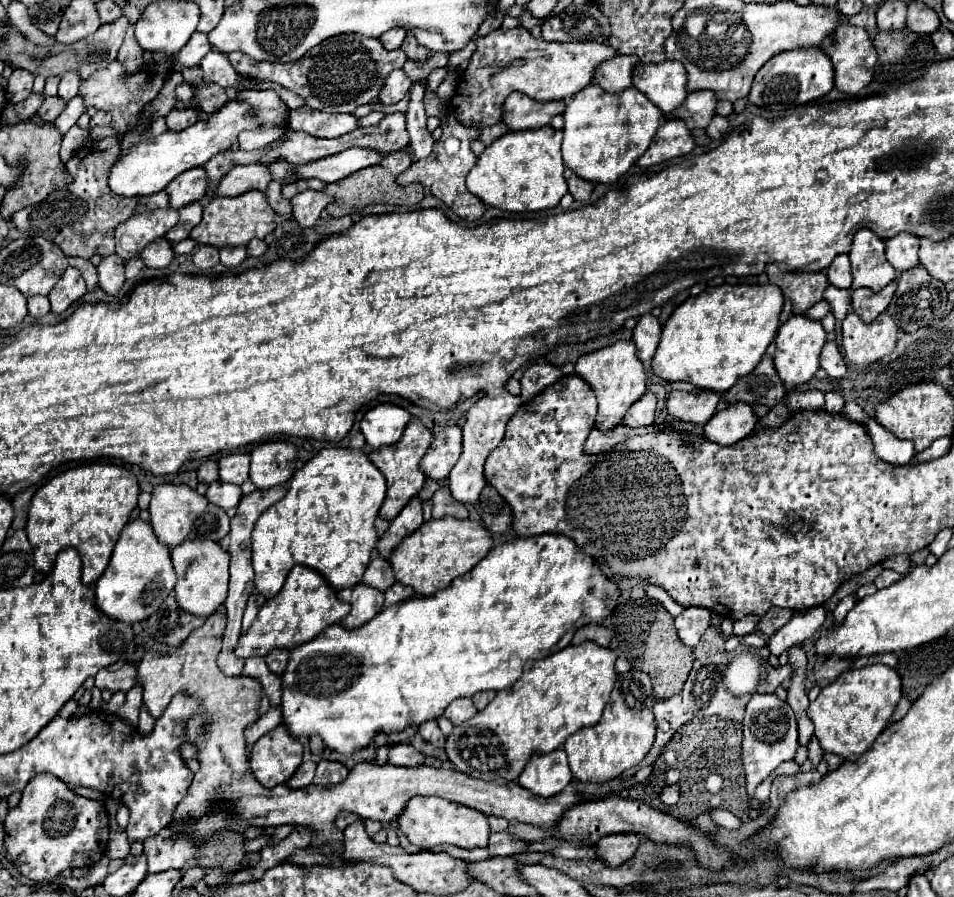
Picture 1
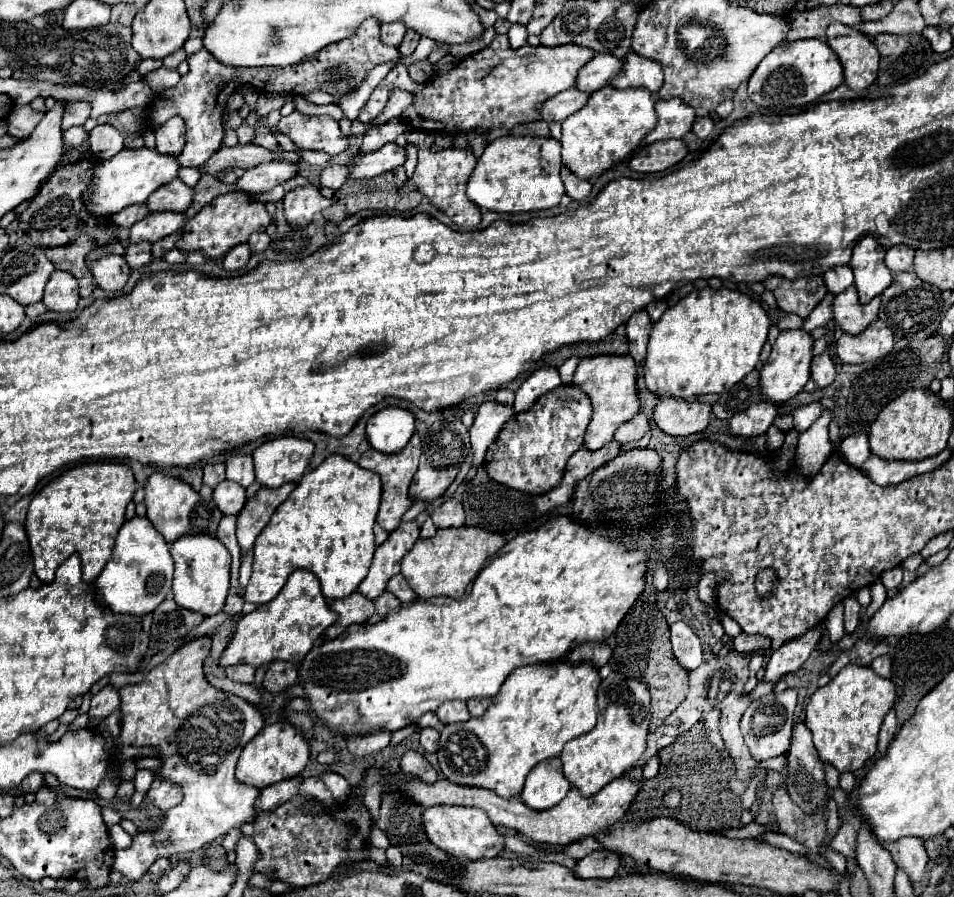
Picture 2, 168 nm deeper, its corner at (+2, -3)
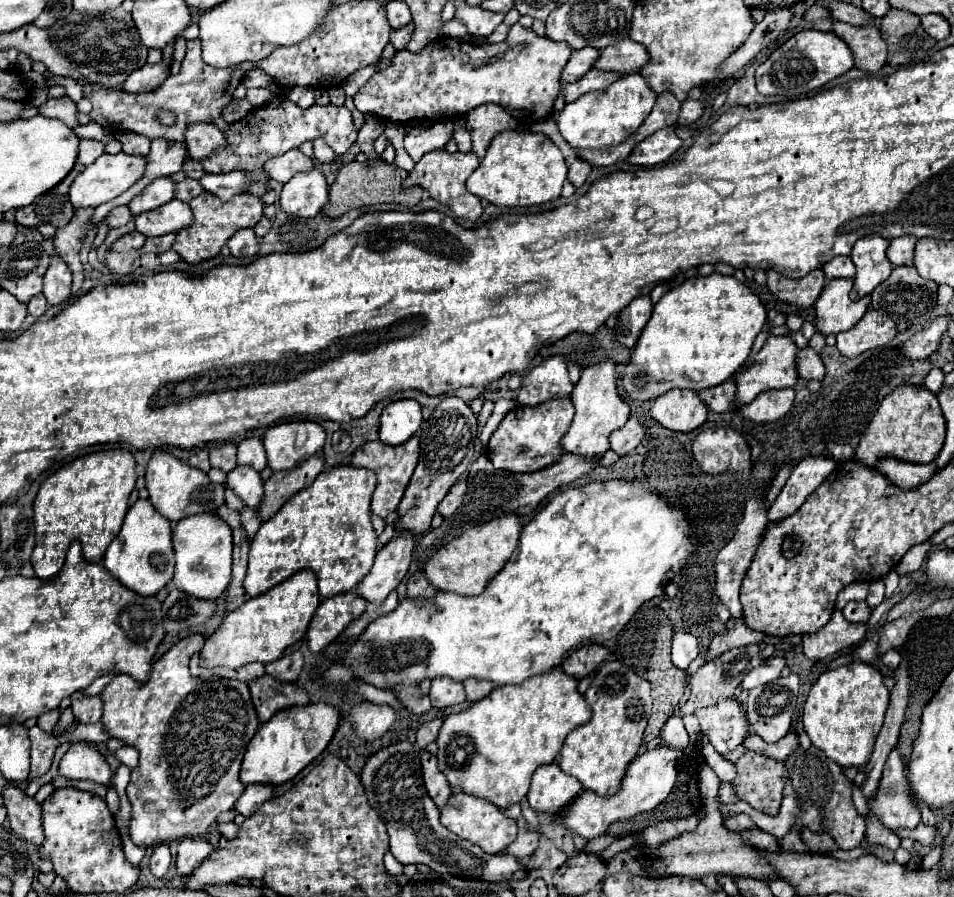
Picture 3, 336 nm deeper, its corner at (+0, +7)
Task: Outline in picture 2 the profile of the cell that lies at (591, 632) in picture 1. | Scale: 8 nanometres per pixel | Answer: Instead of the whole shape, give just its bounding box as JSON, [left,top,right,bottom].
[568,642,612,668]

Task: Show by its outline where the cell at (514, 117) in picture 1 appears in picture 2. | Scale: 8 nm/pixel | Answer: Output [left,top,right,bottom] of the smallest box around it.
[540,88,590,124]

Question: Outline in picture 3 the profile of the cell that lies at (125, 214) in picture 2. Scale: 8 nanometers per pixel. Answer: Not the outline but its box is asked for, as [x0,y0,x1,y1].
[104,206,132,228]

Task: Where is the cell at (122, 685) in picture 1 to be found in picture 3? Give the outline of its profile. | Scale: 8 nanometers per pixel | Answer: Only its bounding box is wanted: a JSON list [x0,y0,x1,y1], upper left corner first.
[72,696,102,724]

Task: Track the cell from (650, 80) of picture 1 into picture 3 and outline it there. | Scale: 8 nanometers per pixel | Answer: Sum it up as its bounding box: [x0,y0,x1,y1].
[594,38,648,74]

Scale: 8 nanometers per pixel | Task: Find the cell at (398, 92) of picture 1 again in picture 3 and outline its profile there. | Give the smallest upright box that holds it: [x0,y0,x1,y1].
[354,24,570,122]

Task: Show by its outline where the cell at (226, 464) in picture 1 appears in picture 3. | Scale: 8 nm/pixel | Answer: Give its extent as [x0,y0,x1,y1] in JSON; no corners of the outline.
[238,436,266,472]

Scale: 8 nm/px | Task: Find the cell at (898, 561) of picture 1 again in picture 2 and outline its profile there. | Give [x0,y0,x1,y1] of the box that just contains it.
[880,566,902,592]

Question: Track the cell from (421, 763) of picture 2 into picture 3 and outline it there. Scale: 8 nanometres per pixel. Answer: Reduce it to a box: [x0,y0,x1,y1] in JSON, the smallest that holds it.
[420,752,452,808]

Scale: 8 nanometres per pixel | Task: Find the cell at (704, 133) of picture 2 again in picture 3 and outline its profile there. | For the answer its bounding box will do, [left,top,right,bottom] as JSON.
[678,98,702,124]

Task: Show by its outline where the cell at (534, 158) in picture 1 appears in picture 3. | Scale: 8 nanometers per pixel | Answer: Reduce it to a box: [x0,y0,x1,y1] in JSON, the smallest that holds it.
[466,132,566,206]

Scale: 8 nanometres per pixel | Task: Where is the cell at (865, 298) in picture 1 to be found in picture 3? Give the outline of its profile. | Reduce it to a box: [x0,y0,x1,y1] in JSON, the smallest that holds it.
[814,278,870,336]

